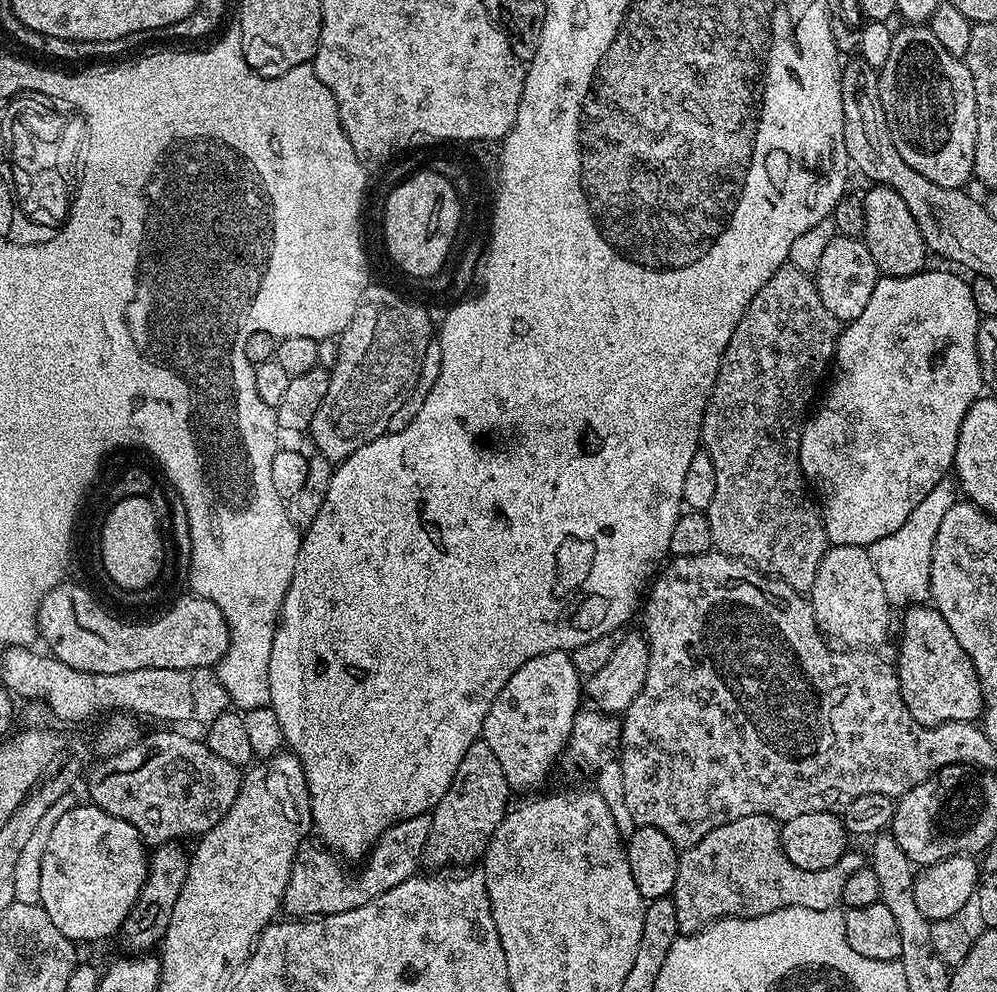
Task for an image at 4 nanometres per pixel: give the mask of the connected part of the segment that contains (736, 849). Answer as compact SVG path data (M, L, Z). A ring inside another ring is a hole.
M743 816L734 818L706 834L702 842L683 849L678 862L678 878L672 887L674 910L678 914L678 926L681 933L695 934L709 928L715 920L729 918L751 918L765 916L783 908L805 908L806 910L830 910L842 901L842 889L854 870L865 867L866 856L855 850L845 852L834 866L826 870L802 870L786 858L782 850L780 830L777 821L771 816Z

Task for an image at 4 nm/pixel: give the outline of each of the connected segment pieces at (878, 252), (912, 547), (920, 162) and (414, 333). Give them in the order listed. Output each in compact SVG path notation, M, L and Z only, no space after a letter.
M885 184L869 187L868 193L863 193L866 226L863 242L870 250L870 258L874 258L877 269L885 276L913 276L925 271L930 253L922 238L922 230L918 230L918 222L906 210L906 202L894 194Z
M947 476L926 494L894 534L869 545L871 561L874 562L874 568L878 571L883 589L886 590L887 600L891 605L898 604L897 607L902 608L915 603L925 603L931 597L929 580L934 540L937 538L939 527L942 526L942 519L957 500L957 485L951 477Z
M908 24L900 27L904 28L899 29L897 27L895 29L890 42L890 54L884 65L878 69L878 90L880 91L882 110L886 114L886 126L894 138L894 146L898 146L898 154L902 154L906 166L918 170L918 174L922 174L922 178L930 178L930 182L938 182L938 186L964 188L967 185L967 180L971 181L974 176L974 154L978 142L978 118L976 117L976 99L974 98L972 75L967 63L961 57L950 54L950 50L946 50L946 46L942 46L942 42L938 42L938 38L934 38L934 34L924 24Z
M376 282L369 283L350 324L338 336L338 358L330 370L330 390L326 390L326 398L322 398L322 406L318 406L318 414L314 414L312 419L310 437L316 443L315 451L327 460L339 462L354 454L354 450L385 435L394 410L398 410L398 406L402 406L402 402L406 402L406 398L414 390L420 367L426 358L426 350L433 340L434 320L432 324L422 305L415 304Z

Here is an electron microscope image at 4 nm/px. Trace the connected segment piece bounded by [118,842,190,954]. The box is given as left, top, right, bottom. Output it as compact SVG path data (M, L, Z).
M173 842L157 844L151 849L146 882L138 894L136 905L130 910L118 933L118 940L124 943L125 953L148 954L163 941L166 926L170 926L170 914L174 910L174 902L178 902L182 882L186 882L190 852L184 847L183 843Z

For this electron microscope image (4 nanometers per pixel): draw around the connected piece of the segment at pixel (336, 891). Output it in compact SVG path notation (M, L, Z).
M428 814L406 818L390 826L372 845L366 859L359 865L360 873L356 877L352 877L340 865L342 860L337 853L323 846L315 848L311 842L305 843L296 852L292 863L290 882L286 886L282 905L283 911L292 918L333 916L346 910L354 910L386 894L386 890L394 890L394 886L402 886L402 882L421 871L426 838L430 838L431 829L432 817Z

